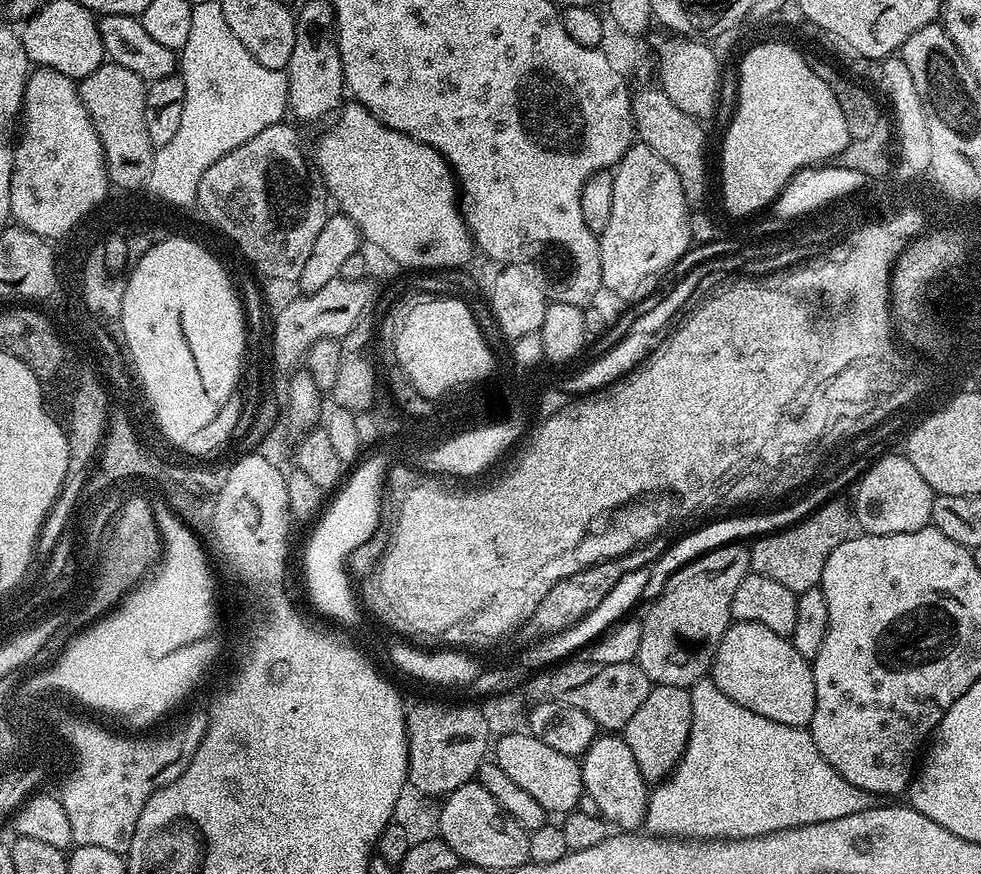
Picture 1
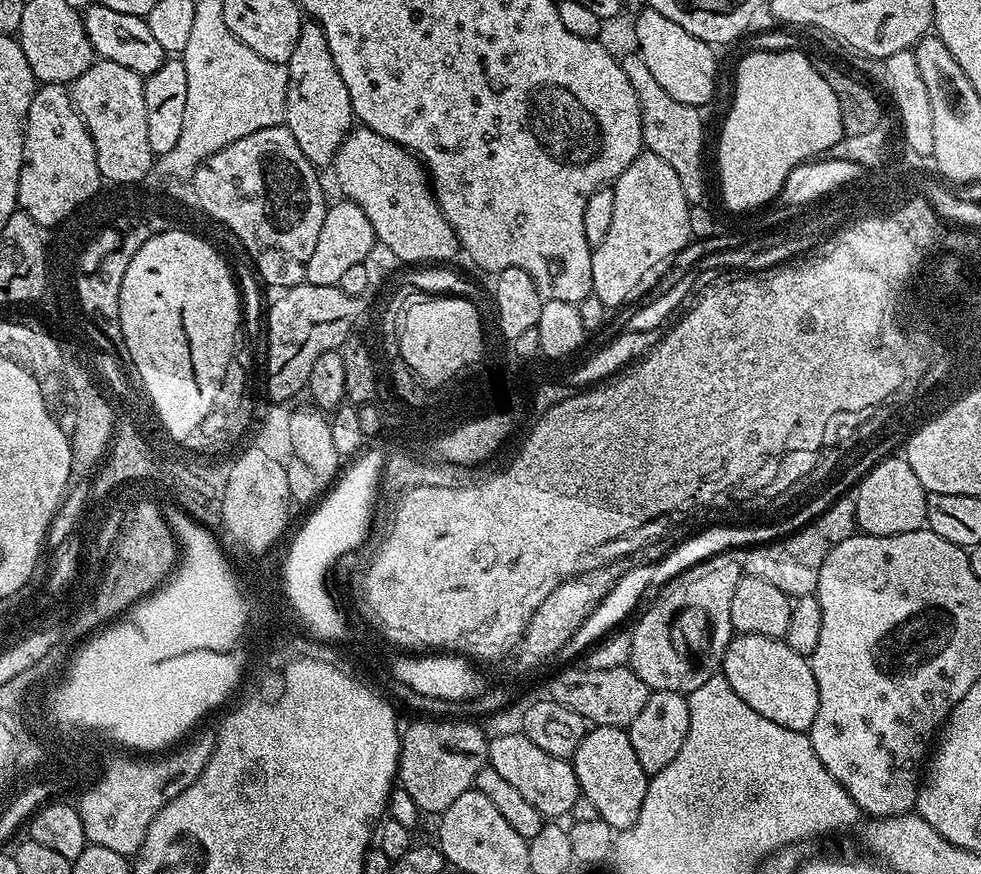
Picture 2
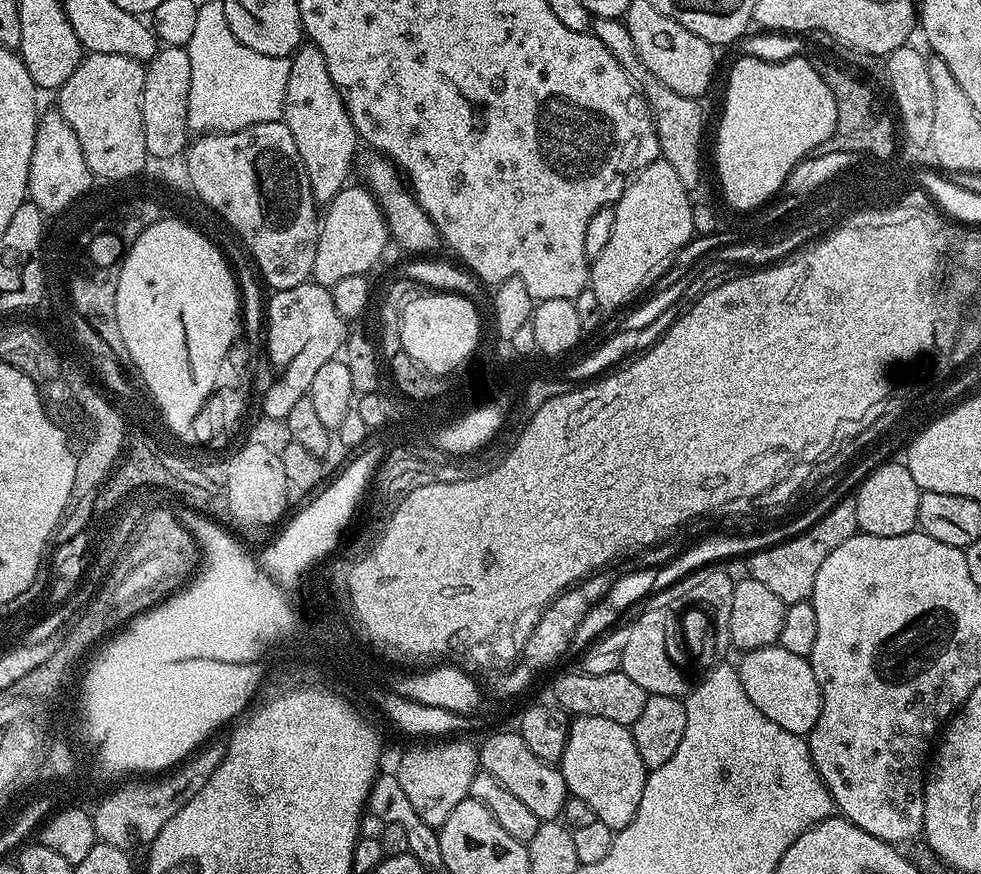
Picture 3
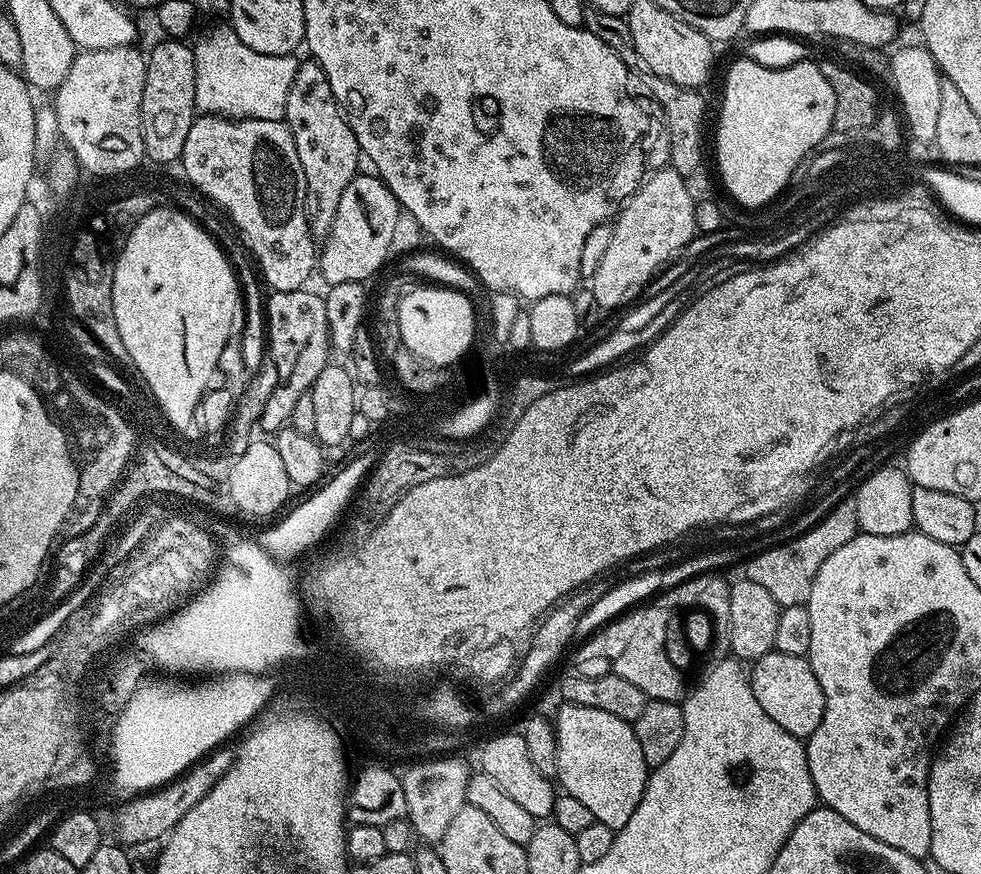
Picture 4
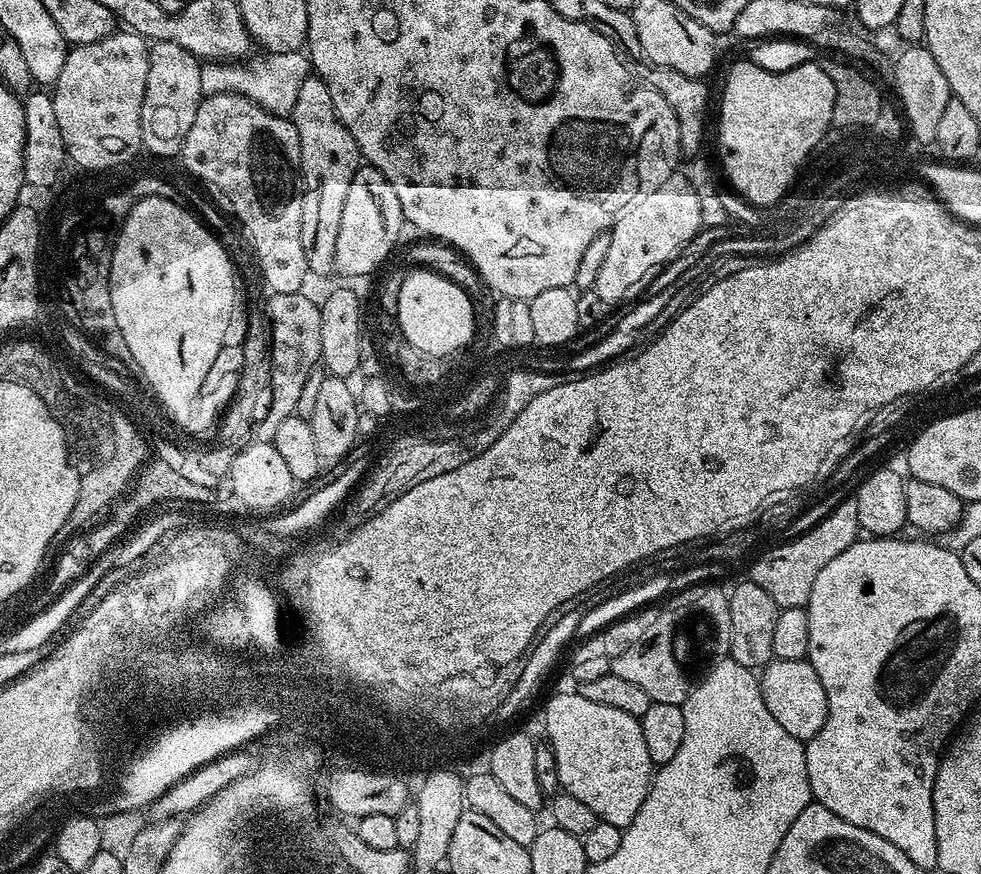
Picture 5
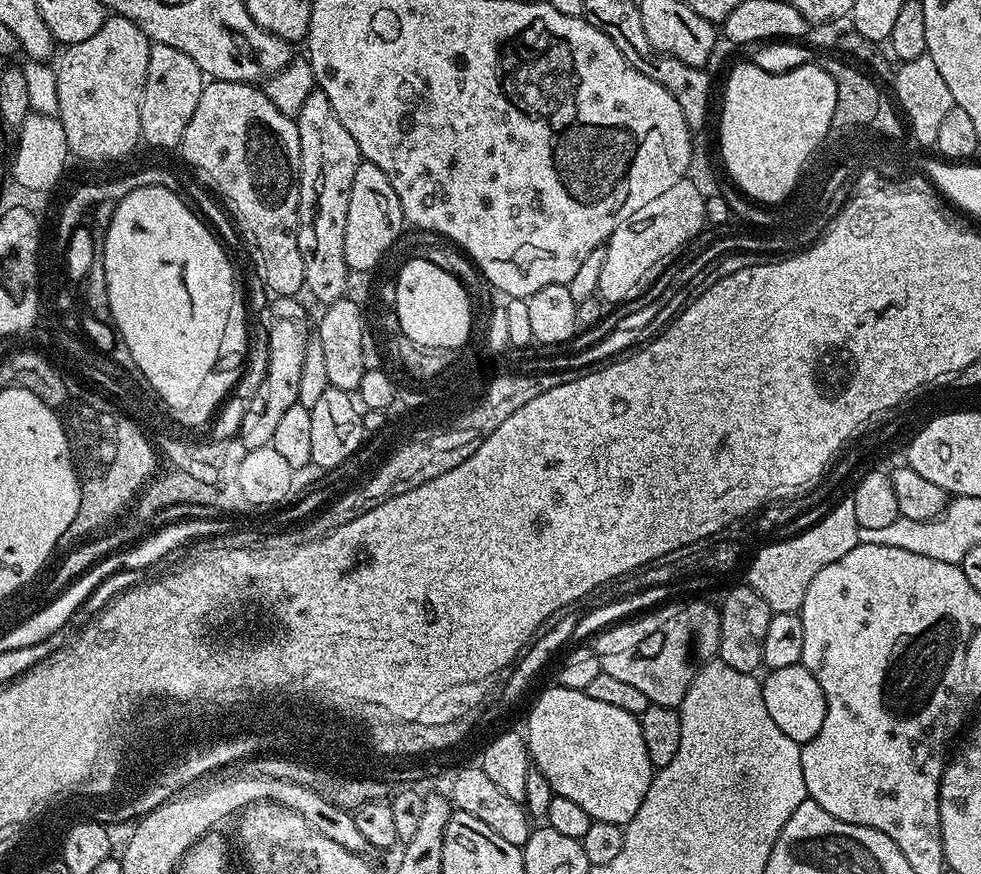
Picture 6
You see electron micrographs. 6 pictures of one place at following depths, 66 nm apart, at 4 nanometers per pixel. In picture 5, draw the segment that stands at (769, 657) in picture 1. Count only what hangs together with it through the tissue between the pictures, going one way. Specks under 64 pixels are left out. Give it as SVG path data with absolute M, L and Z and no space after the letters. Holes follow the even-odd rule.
M773 658L759 673L762 698L766 702L766 710L774 714L778 726L786 730L801 742L807 742L822 730L822 722L826 722L828 703L826 690L822 690L822 682L818 682L818 674L814 674L814 666L807 658L786 662Z

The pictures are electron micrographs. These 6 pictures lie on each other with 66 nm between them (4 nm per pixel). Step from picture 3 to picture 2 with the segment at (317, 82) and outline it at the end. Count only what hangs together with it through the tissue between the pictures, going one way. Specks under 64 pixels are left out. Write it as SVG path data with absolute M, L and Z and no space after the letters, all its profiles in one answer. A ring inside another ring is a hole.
M308 18L300 25L298 42L290 54L287 65L288 85L286 86L286 110L284 124L294 134L294 142L302 149L302 154L317 169L324 170L336 159L336 152L343 146L344 139L354 127L354 117L350 106L350 90L334 66L330 46L322 26Z

